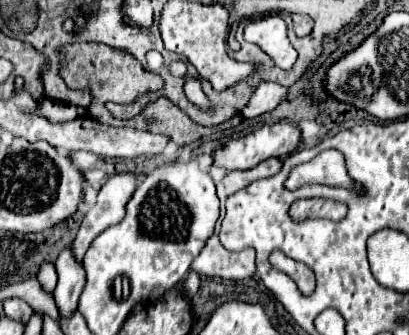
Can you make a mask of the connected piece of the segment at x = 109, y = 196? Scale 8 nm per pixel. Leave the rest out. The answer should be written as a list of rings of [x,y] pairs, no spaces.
[[[124,171],[124,173],[108,177],[108,181],[104,183],[104,187],[98,193],[94,207],[86,213],[86,217],[80,225],[80,231],[74,239],[72,247],[74,247],[74,255],[78,257],[78,261],[82,261],[90,241],[100,231],[122,221],[124,205],[132,197],[132,193],[138,185],[138,177],[140,177],[140,173],[134,173],[134,171]]]

